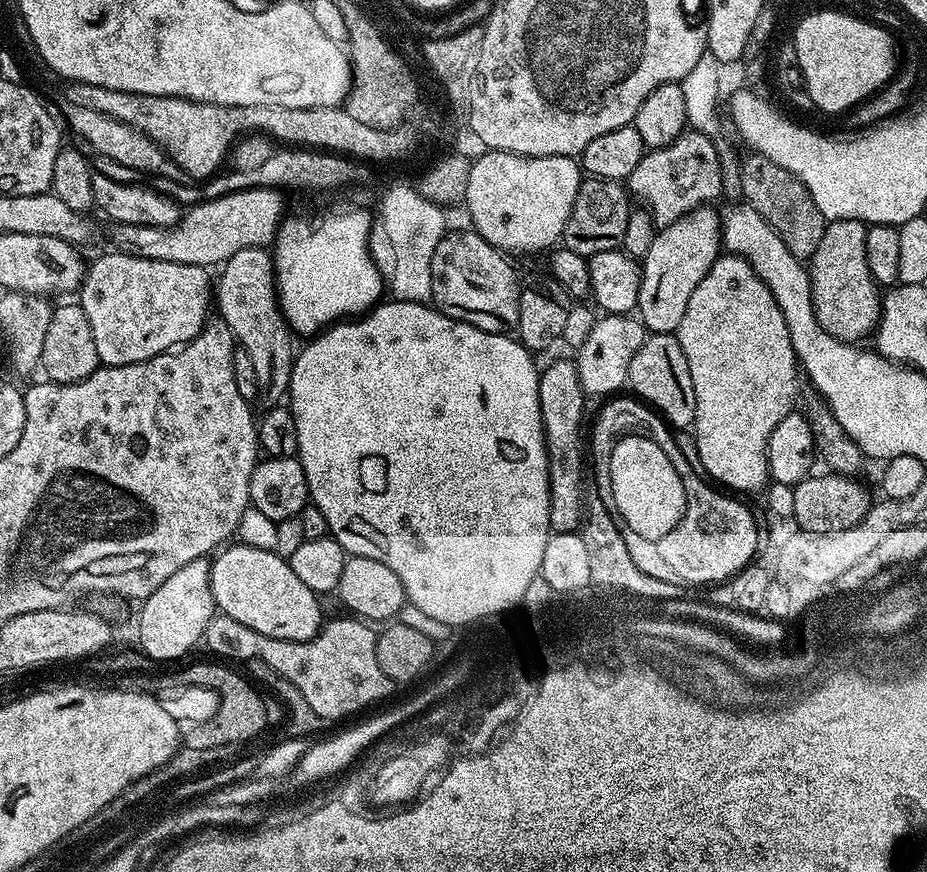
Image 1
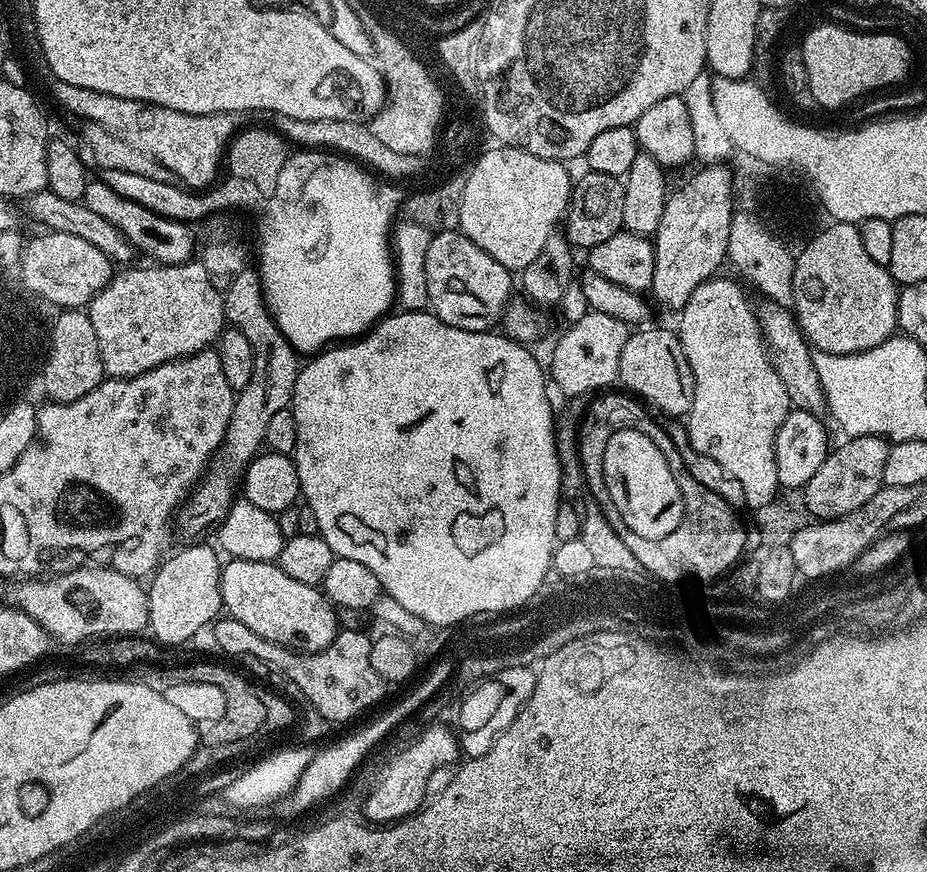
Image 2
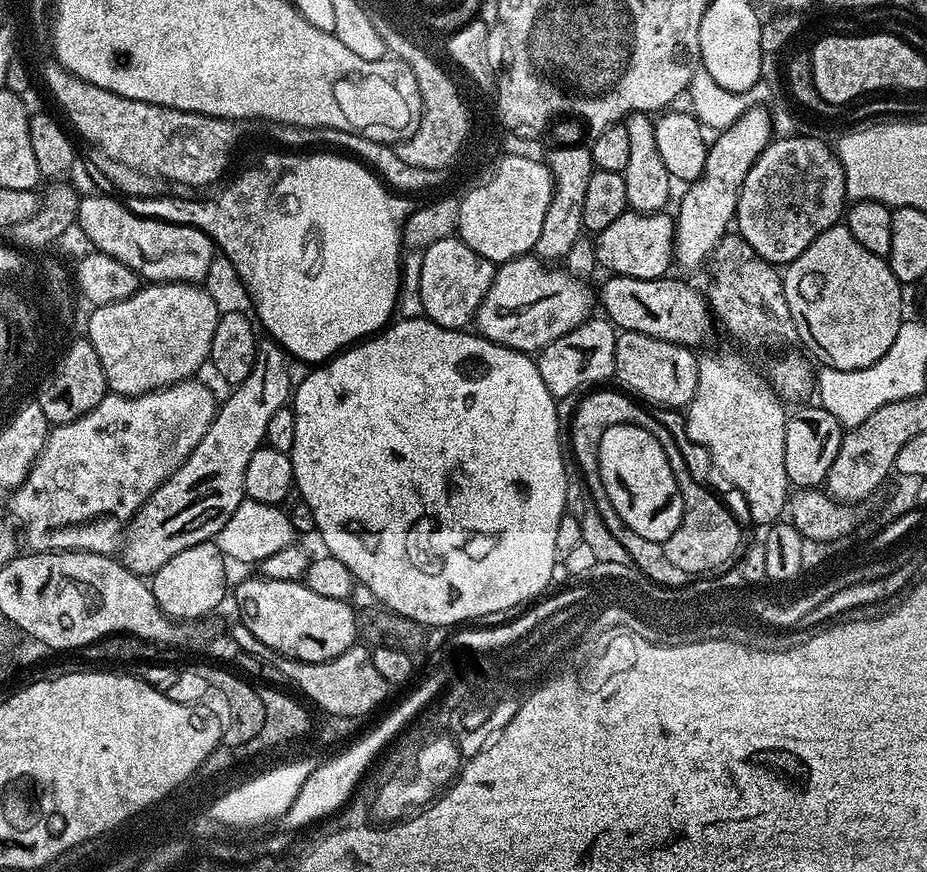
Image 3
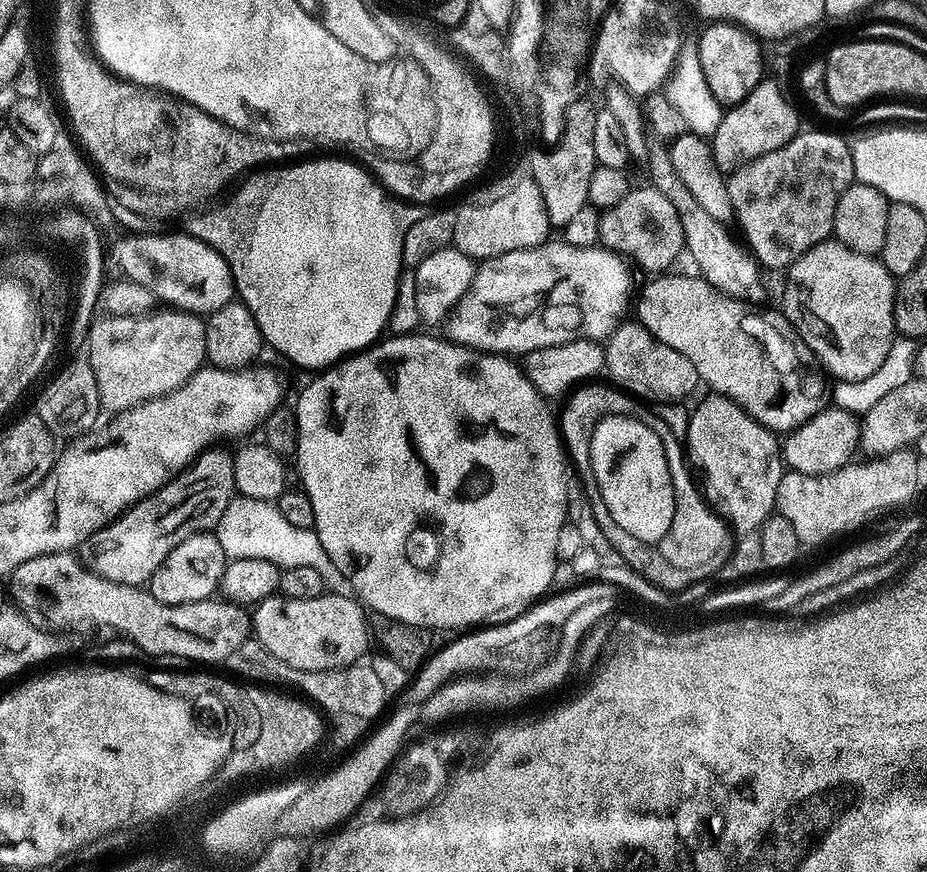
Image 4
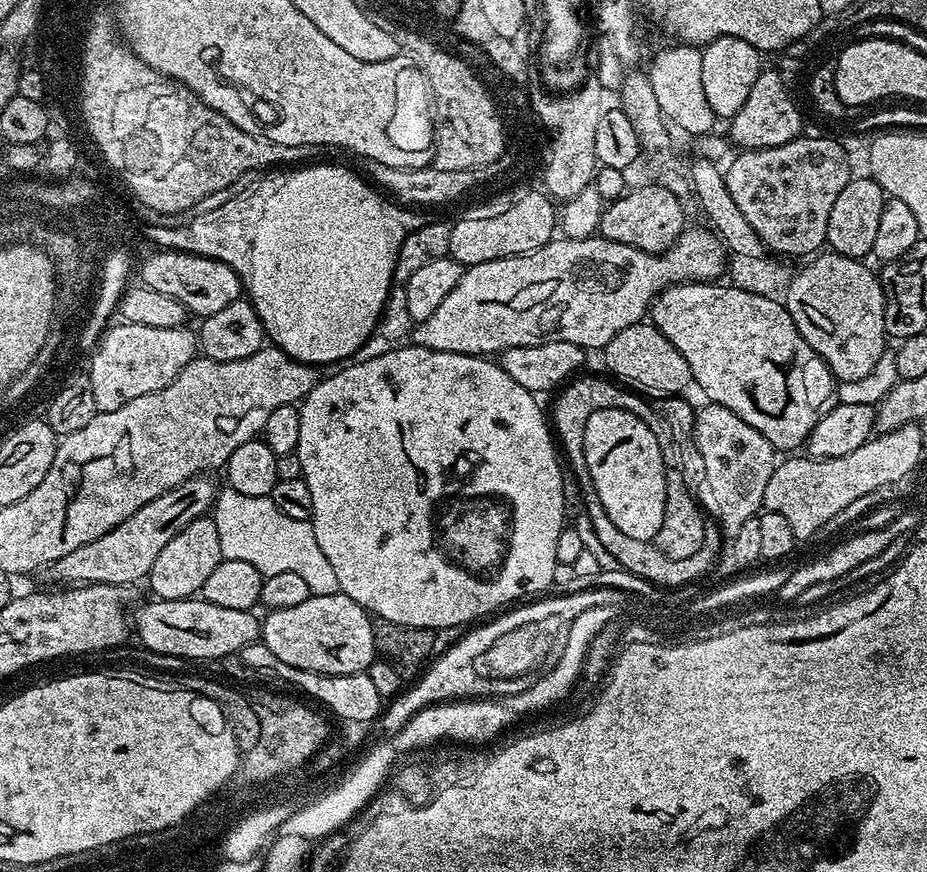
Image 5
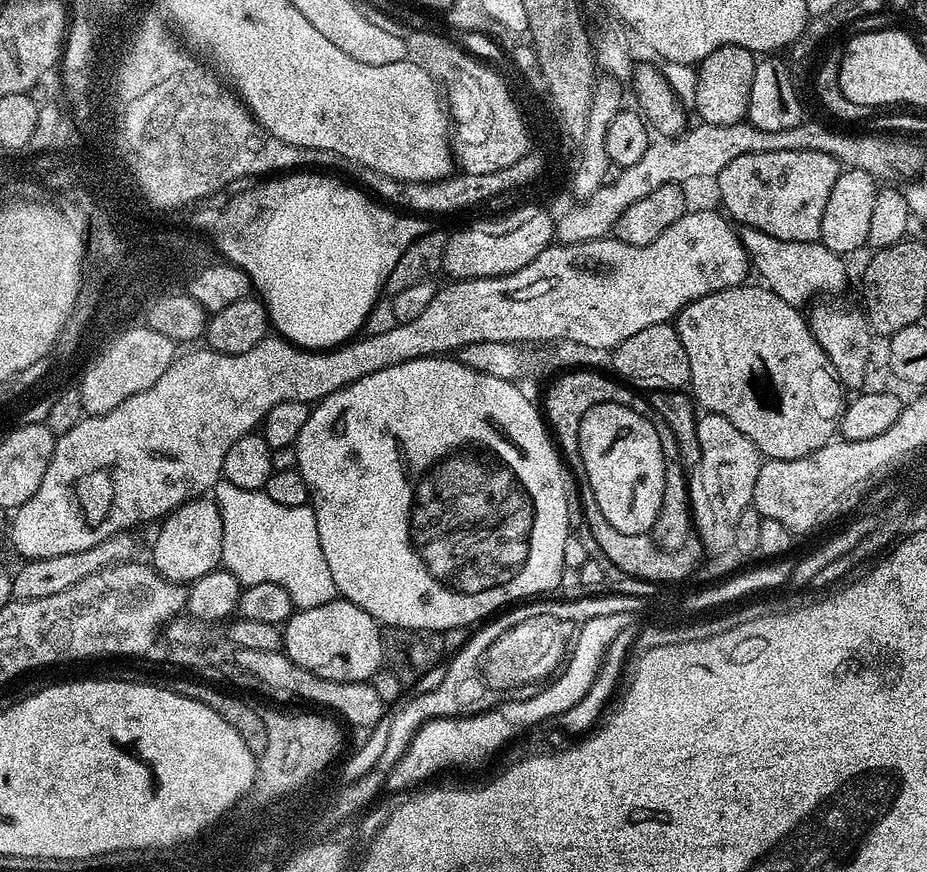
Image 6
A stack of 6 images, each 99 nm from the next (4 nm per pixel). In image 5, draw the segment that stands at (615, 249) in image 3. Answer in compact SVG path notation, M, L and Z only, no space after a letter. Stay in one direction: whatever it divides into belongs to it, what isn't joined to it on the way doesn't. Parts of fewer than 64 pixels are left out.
M663 183L644 184L641 188L635 188L611 201L603 209L599 235L610 242L622 242L643 252L665 252L680 237L681 232L685 231L685 205L680 204L678 198L674 198L674 194L670 194L670 190L664 188Z

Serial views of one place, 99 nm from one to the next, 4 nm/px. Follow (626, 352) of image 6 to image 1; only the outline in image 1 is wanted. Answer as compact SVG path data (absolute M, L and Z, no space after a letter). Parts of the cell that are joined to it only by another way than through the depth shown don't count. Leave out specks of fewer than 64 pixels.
M653 332L645 335L638 354L634 354L634 358L630 358L627 387L633 388L631 391L645 404L659 412L673 429L688 430L693 427L696 419L694 382L690 382L690 366L686 366L686 354L682 354L682 346L675 335L667 332Z

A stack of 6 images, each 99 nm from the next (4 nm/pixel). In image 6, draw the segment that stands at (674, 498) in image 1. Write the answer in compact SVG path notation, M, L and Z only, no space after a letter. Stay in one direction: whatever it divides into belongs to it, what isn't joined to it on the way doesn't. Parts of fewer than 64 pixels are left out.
M599 404L594 406L586 414L586 418L582 418L582 426L578 430L578 446L580 447L580 457L582 458L582 466L586 466L586 482L590 486L590 490L594 490L594 502L598 502L598 510L602 510L602 518L606 518L606 522L610 522L610 526L614 526L614 530L622 530L622 534L648 534L656 527L656 519L660 513L662 506L662 494L664 493L664 451L662 450L662 442L658 442L658 430L654 430L654 426L650 426L650 422L646 418L642 418L642 414L638 414L635 408L627 408L621 404Z

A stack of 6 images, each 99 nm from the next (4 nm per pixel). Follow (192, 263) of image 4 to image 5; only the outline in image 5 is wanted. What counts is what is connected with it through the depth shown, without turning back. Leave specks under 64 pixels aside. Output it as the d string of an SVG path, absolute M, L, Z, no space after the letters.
M152 250L141 264L139 261L138 276L139 272L141 285L158 290L161 294L170 294L170 298L178 298L178 302L182 302L182 306L196 318L218 314L218 310L230 306L230 302L242 296L242 285L234 269L221 260L196 256L192 252Z

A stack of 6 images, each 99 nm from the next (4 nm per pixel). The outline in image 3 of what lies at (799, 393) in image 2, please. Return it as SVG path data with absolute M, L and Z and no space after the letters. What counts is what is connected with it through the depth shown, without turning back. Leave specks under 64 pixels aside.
M726 234L720 239L708 258L707 272L712 279L712 285L706 288L709 309L734 337L756 348L776 348L796 340L781 273L766 263L739 234Z

